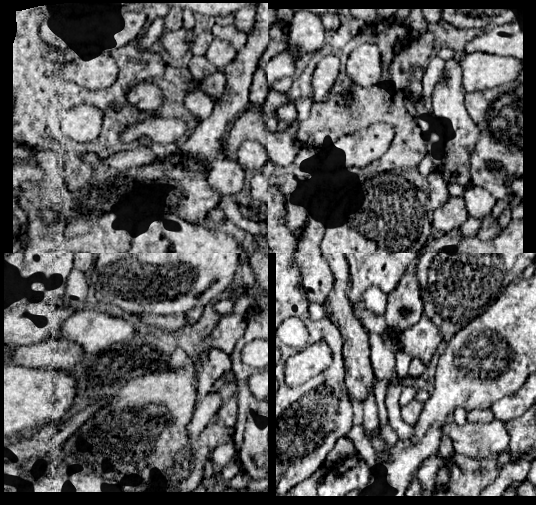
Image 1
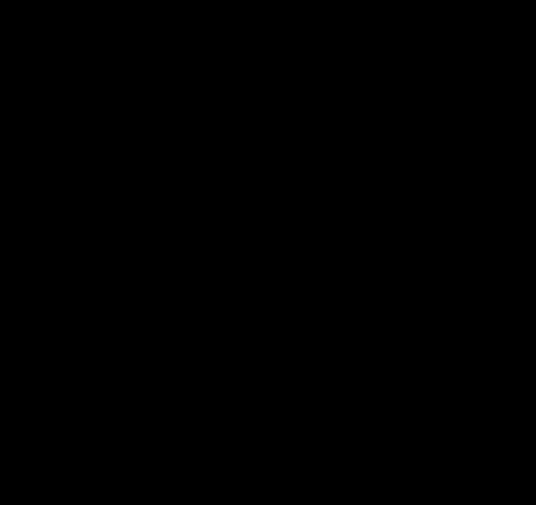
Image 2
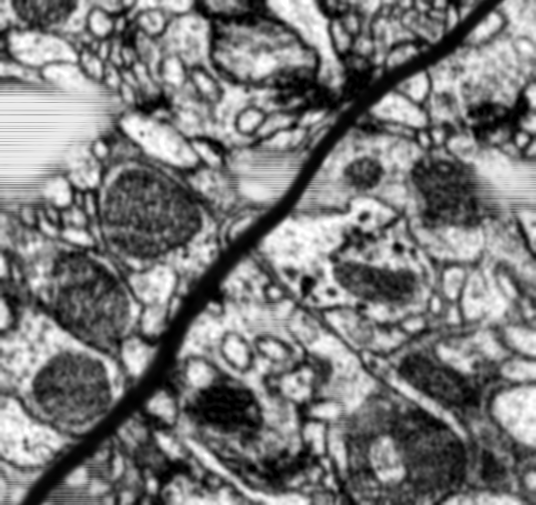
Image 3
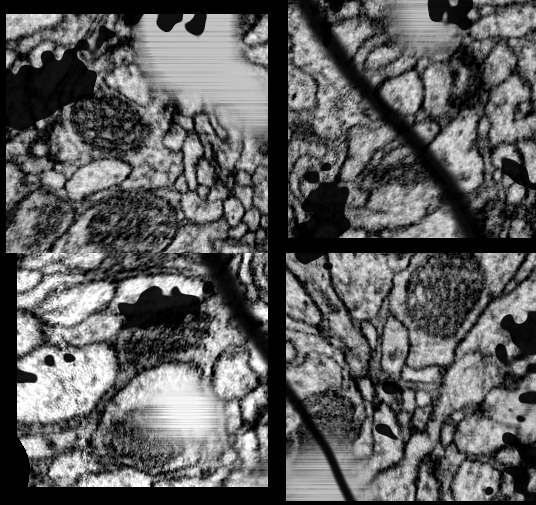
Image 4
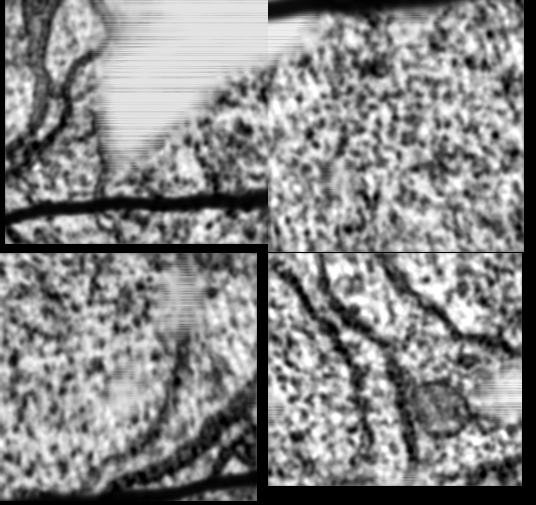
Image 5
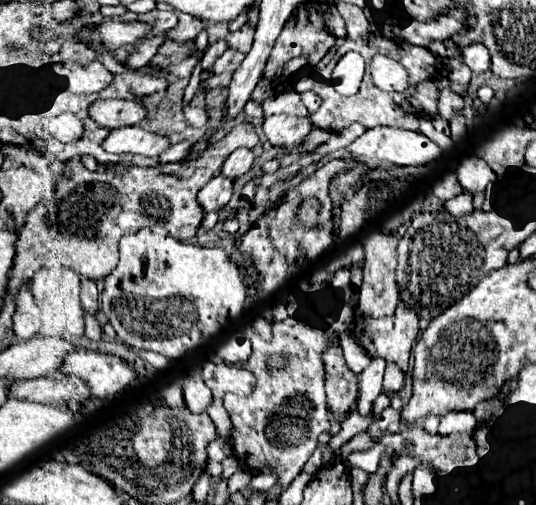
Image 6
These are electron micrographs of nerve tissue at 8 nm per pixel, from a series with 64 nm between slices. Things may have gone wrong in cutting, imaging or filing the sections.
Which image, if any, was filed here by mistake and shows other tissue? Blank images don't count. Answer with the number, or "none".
5

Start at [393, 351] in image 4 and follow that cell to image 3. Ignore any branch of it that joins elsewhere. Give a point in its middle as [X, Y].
[152, 289]

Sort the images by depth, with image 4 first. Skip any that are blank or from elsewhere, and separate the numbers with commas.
4, 1, 6, 3

